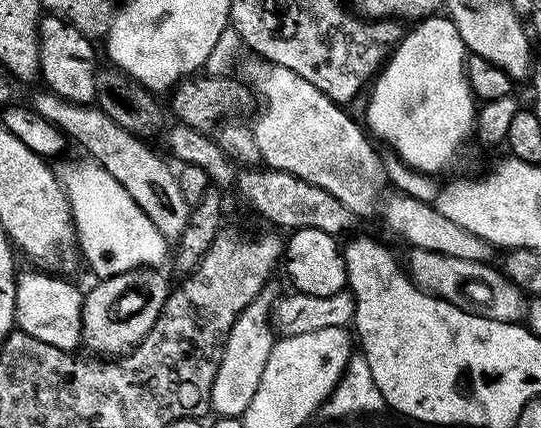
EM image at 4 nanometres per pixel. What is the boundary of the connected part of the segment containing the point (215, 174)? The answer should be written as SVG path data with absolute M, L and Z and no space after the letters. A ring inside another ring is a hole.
M173 124L173 129L163 134L162 140L168 144L168 149L177 157L177 162L186 165L197 165L208 173L211 184L221 187L232 185L236 181L236 189L269 221L269 226L279 227L284 231L294 229L317 229L333 235L341 235L358 221L357 214L353 213L348 205L344 205L330 191L317 185L306 183L306 179L298 179L281 169L267 167L244 167L239 170L231 157L226 156L222 147L205 130L195 129L189 125Z

